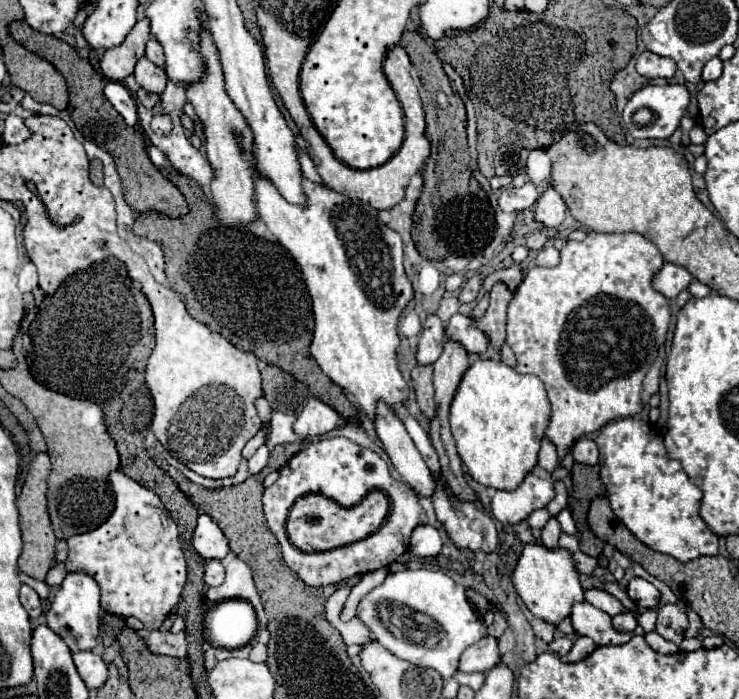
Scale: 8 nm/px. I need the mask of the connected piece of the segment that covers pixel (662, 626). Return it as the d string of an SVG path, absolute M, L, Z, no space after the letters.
M663 605L657 609L655 631L663 639L679 645L685 637L685 629L687 629L687 613L679 605Z

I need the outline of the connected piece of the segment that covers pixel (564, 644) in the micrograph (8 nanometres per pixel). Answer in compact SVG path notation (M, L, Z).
M567 637L555 639L553 643L549 643L549 649L551 649L551 653L555 653L555 655L565 655L565 653L571 651L571 647L573 647L573 641L567 639Z

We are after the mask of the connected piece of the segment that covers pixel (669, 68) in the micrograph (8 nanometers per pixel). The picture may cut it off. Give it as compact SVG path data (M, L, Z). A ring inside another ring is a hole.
M643 51L637 59L637 73L647 79L671 79L675 71L677 67L673 59L655 55L651 51Z

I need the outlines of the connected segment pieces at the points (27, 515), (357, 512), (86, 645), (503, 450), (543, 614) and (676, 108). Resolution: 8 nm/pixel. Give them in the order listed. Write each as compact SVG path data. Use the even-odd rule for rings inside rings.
M37 453L35 459L31 461L27 479L23 483L21 495L17 497L17 509L19 509L19 523L21 523L21 533L23 533L23 553L19 557L19 571L45 581L45 575L51 567L53 553L55 553L55 533L51 529L49 513L47 513L47 477L51 471L51 461L47 453Z
M379 489L371 491L359 505L349 509L333 505L333 501L327 497L301 497L291 507L291 513L287 517L287 535L289 535L289 541L301 551L309 551L309 553L329 551L335 547L361 541L367 535L375 533L385 521L387 513L389 513L389 499Z
M67 573L61 589L51 603L51 609L47 611L47 625L67 643L73 653L91 651L99 637L99 609L97 581L85 573Z
M479 359L467 369L451 403L451 433L457 443L457 453L467 467L467 473L481 485L513 491L523 483L527 473L537 465L537 453L551 419L551 403L543 383L535 375L521 375L501 361Z
M529 543L525 545L521 559L513 573L513 585L527 605L527 609L545 623L559 625L565 617L571 615L573 603L583 601L583 587L579 583L579 573L573 565L573 557L567 549L555 549L549 551L543 545Z
M647 85L641 87L639 91L635 91L631 95L631 99L627 101L625 109L623 109L623 123L627 127L627 131L637 137L637 139L667 139L669 135L675 133L675 129L679 127L681 117L687 113L687 105L689 105L689 89L685 85ZM647 109L649 117L645 117L643 123L635 121L635 113Z

